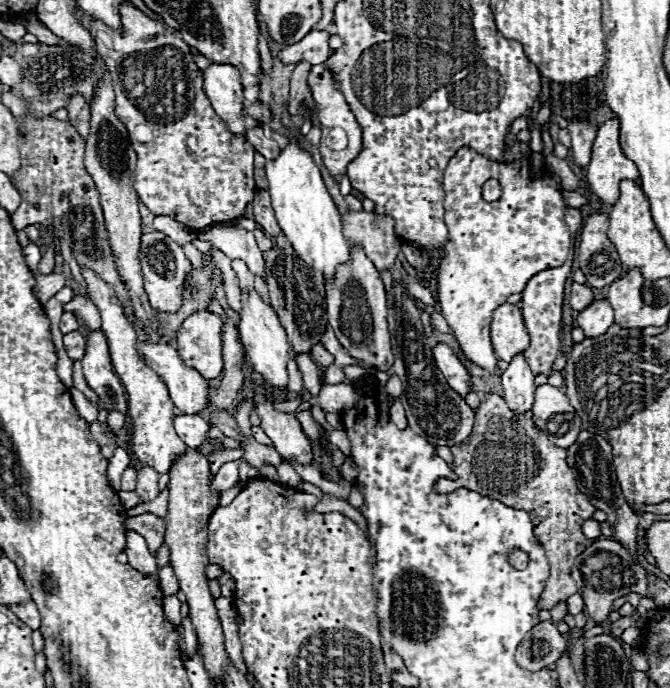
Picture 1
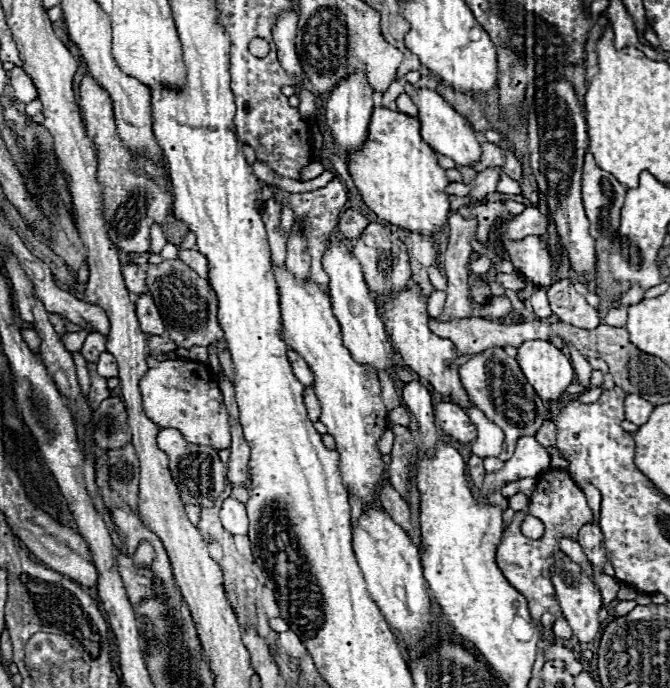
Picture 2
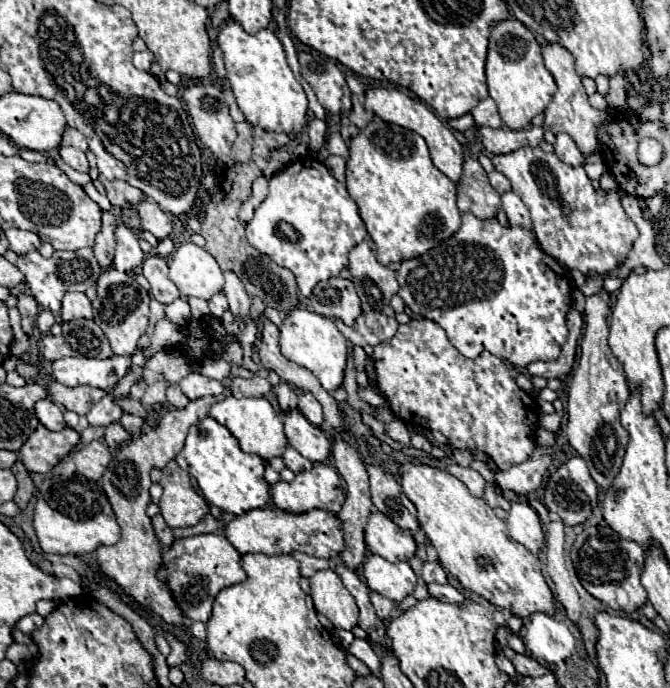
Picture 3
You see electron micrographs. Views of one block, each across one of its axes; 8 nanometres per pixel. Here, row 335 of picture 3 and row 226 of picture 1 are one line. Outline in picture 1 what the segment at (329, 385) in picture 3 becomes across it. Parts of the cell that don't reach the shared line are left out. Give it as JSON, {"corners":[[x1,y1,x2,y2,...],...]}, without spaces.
{"corners":[[290,138,286,148,280,150,278,158,266,162,266,178,276,220,284,236,292,242,292,248,308,266,320,270,326,276,334,276,336,264,350,260,350,242,342,234,340,214,310,152,302,150,296,138]]}

